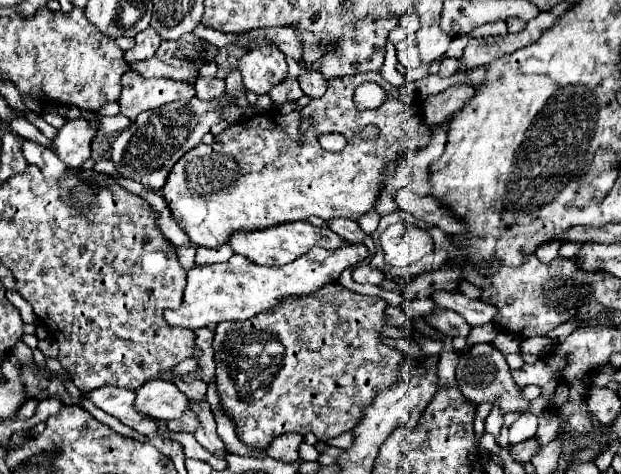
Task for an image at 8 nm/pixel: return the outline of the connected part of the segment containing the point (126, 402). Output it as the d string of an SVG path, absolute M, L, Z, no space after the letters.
M102 387L94 393L86 393L86 397L100 409L104 409L106 413L118 417L124 425L132 427L134 431L146 435L146 437L162 437L164 441L168 441L168 435L160 435L158 429L158 419L154 417L142 417L142 413L136 411L134 407L134 399L136 393L130 389L116 389L116 387Z

